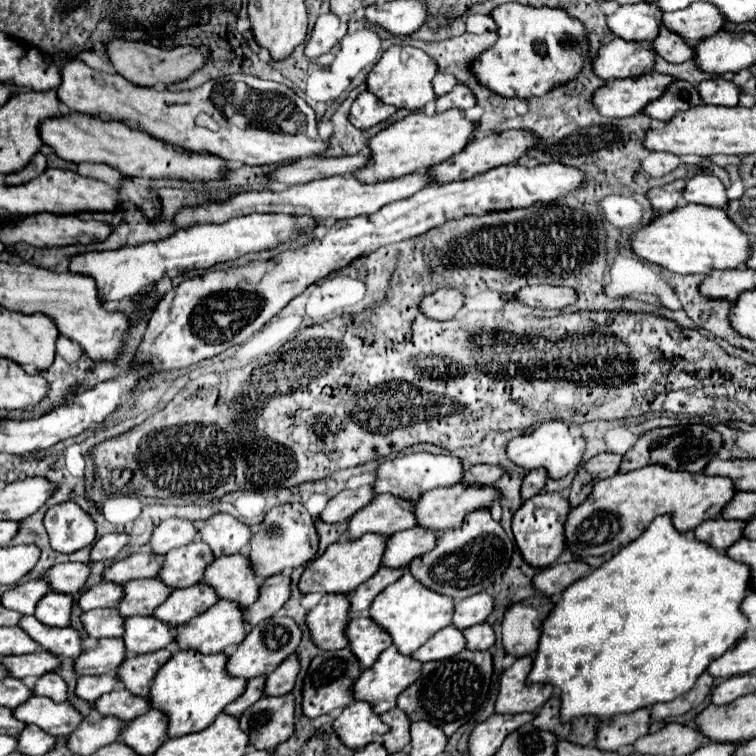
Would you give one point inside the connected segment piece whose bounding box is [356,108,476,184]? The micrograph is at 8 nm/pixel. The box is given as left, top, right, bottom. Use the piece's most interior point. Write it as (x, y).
(418, 142)

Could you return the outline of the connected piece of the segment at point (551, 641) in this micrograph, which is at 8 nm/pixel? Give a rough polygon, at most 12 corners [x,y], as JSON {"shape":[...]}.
{"shape":[[656,516],[570,584],[526,684],[560,720],[686,694],[750,568]]}

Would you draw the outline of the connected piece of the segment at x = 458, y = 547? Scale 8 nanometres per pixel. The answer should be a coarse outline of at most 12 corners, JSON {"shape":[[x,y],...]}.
{"shape":[[486,508],[408,570],[454,602],[486,590],[514,544]]}

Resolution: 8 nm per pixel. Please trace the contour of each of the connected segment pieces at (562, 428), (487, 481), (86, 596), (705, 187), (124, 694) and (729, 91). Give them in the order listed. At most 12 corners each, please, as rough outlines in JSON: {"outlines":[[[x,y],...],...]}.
{"outlines":[[[560,420],[508,442],[508,460],[558,480],[580,466],[584,440]],[[476,464],[460,482],[492,486],[504,470],[500,466]],[[100,582],[88,588],[78,606],[82,612],[94,608],[116,608],[122,586]],[[698,174],[684,190],[688,202],[728,206],[724,184]],[[126,688],[100,696],[94,712],[134,720],[150,704]],[[724,78],[700,82],[704,104],[738,106],[742,94]]]}

